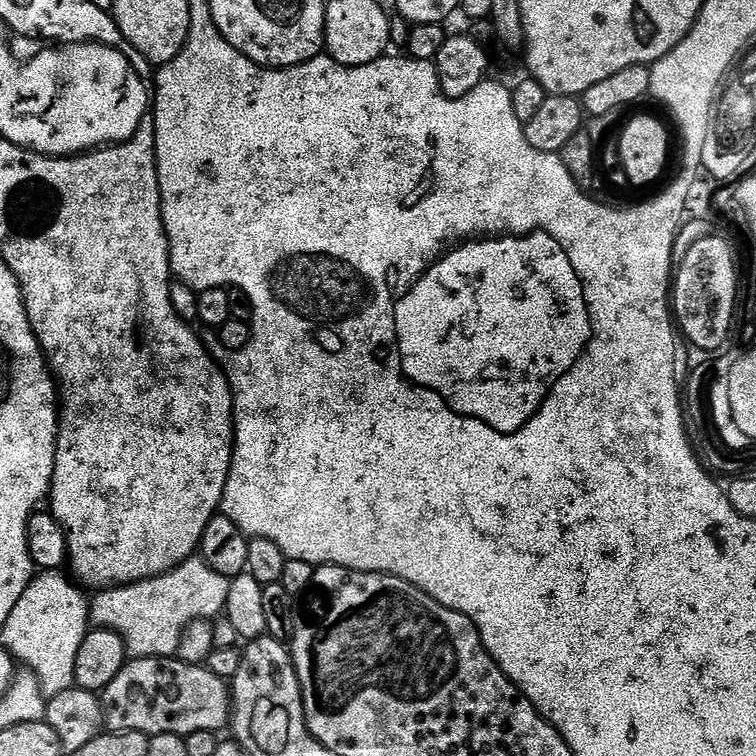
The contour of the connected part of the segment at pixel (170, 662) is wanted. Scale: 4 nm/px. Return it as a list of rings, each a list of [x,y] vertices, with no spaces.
[[[141,656],[128,663],[102,693],[104,723],[109,732],[145,732],[148,737],[174,734],[186,737],[194,730],[219,733],[230,724],[230,688],[201,664],[187,664],[171,656]]]

